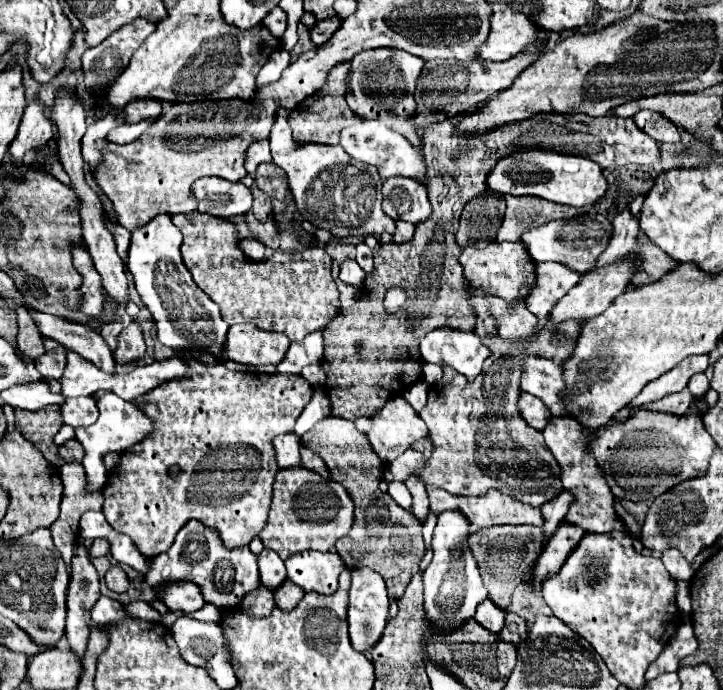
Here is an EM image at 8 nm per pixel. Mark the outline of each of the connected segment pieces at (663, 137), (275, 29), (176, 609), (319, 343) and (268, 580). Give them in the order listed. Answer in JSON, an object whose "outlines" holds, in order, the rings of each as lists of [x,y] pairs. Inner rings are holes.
{"outlines":[[[[641,110],[633,116],[635,124],[657,142],[679,142],[677,126],[653,110]]],[[[277,6],[277,8],[273,8],[273,10],[269,12],[269,16],[263,20],[263,24],[265,24],[277,38],[281,38],[283,32],[285,32],[285,28],[287,28],[287,16],[285,16],[285,12]]],[[[165,584],[163,588],[151,588],[157,598],[167,606],[167,614],[193,614],[205,606],[203,594],[197,584]]],[[[309,334],[307,340],[301,344],[293,342],[287,350],[287,356],[277,368],[281,374],[299,374],[305,366],[317,364],[323,356],[323,336],[321,334]]],[[[263,548],[263,552],[257,556],[259,560],[259,572],[261,572],[261,582],[275,590],[285,578],[287,578],[287,570],[283,560],[277,556],[277,552],[271,552],[267,548]]]]}

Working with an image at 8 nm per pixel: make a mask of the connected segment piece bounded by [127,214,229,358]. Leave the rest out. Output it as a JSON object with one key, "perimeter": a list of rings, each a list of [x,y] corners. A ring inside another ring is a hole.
{"perimeter":[[[159,214],[143,228],[131,234],[131,248],[127,268],[135,278],[135,288],[143,304],[151,310],[161,344],[177,350],[209,350],[215,358],[223,358],[219,348],[225,342],[227,324],[221,318],[219,306],[197,288],[191,274],[181,260],[181,232],[171,222],[171,216]]]}

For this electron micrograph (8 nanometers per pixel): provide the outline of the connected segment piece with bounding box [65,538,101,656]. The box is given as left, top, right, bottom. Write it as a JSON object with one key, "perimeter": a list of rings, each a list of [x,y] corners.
{"perimeter":[[[83,538],[77,540],[75,544],[75,556],[71,562],[71,584],[69,584],[69,594],[67,594],[67,640],[71,652],[75,656],[85,656],[87,652],[87,642],[89,642],[89,620],[91,620],[91,608],[99,600],[99,576],[95,566],[91,564],[85,548],[83,548]]]}

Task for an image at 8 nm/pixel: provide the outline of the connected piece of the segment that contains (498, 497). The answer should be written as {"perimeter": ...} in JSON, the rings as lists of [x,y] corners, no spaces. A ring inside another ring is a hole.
{"perimeter":[[[427,486],[427,494],[429,494],[429,502],[431,502],[431,510],[435,514],[443,512],[443,510],[449,510],[449,508],[457,508],[461,510],[469,520],[471,520],[471,528],[469,532],[477,532],[485,526],[495,526],[495,524],[531,524],[531,526],[541,526],[543,524],[543,518],[541,518],[541,512],[533,506],[527,506],[527,504],[521,504],[497,490],[489,490],[485,496],[477,496],[477,498],[467,498],[467,496],[453,496],[441,488],[435,488],[435,486]]]}

